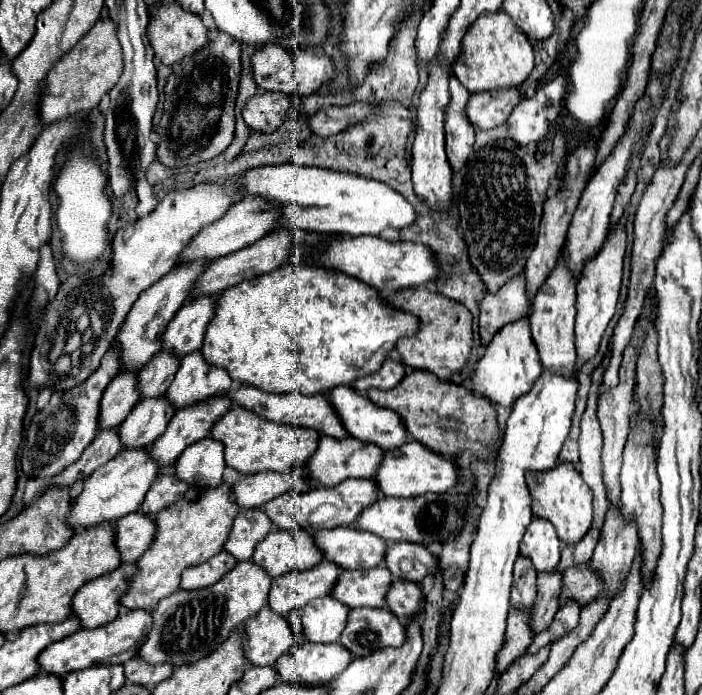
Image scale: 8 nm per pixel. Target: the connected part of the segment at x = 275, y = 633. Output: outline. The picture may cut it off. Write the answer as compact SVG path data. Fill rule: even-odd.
M268 607L246 619L240 631L244 657L252 665L274 665L276 659L284 655L296 641L290 621L268 611Z

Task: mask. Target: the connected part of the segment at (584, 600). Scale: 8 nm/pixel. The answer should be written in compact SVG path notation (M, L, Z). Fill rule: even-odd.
M588 565L584 567L570 567L562 577L562 591L560 591L560 605L568 601L576 601L582 609L592 599L598 597L600 587L596 587L596 579L588 575Z

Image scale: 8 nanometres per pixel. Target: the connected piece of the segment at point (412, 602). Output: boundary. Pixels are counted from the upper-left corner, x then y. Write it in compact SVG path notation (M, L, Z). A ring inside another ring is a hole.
M398 579L390 585L386 593L386 603L388 603L388 609L398 619L402 619L402 623L406 623L406 619L410 619L412 615L416 615L422 609L424 595L416 583Z

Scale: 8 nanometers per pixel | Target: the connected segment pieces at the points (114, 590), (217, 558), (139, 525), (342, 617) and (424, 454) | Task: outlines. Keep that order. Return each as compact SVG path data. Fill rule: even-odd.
M120 565L120 567L116 567L116 571L100 577L100 579L92 579L84 587L80 587L80 591L76 591L70 607L72 607L72 615L80 621L82 629L96 629L100 625L110 623L112 619L116 619L116 615L120 611L120 597L128 589L128 583L130 583L130 577L134 575L134 571L136 571L136 565Z
M220 551L212 559L208 559L206 563L188 567L182 573L180 589L202 589L202 587L208 587L208 585L216 583L218 579L222 579L234 565L236 565L236 561L232 559L232 555L224 555L224 551Z
M132 513L114 523L114 535L122 563L136 563L144 549L148 549L148 543L152 543L152 535L156 535L156 529L152 517Z
M322 597L300 609L294 609L288 619L310 643L338 643L340 631L344 631L348 611L350 607L344 607L336 599Z
M406 441L400 447L386 449L384 459L374 475L374 483L386 497L418 497L424 493L448 493L456 487L456 465L438 457L418 441Z

